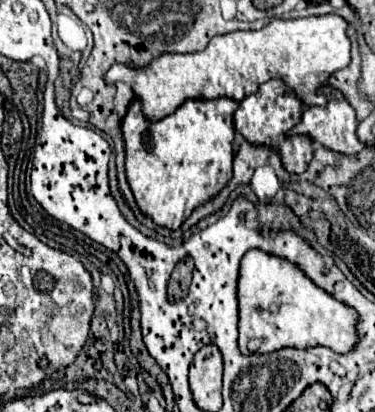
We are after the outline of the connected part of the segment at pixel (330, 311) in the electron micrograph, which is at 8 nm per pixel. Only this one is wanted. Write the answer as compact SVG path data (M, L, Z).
M249 250L241 258L237 300L241 354L269 354L285 346L327 346L335 352L345 352L357 344L357 314L353 314L349 306L337 302L333 296L317 288L297 266L273 254Z

